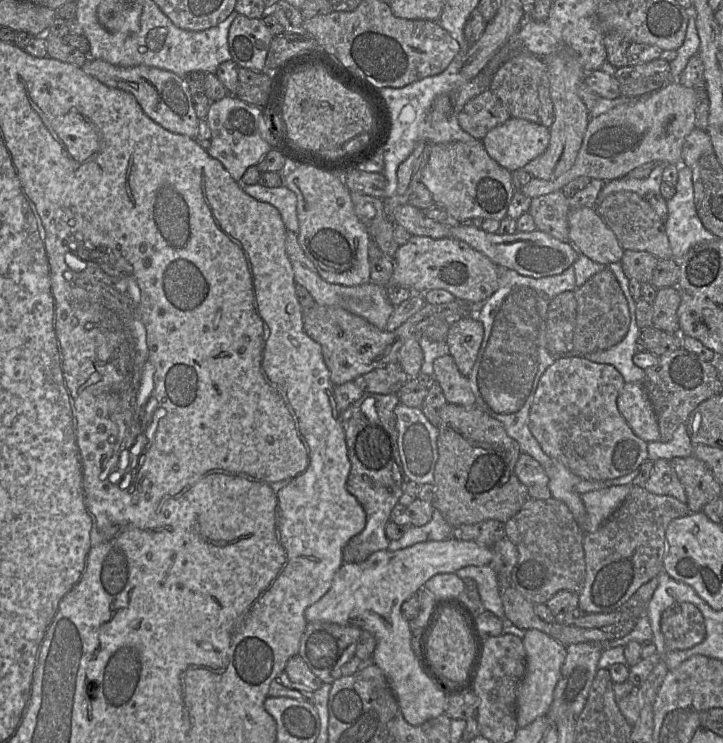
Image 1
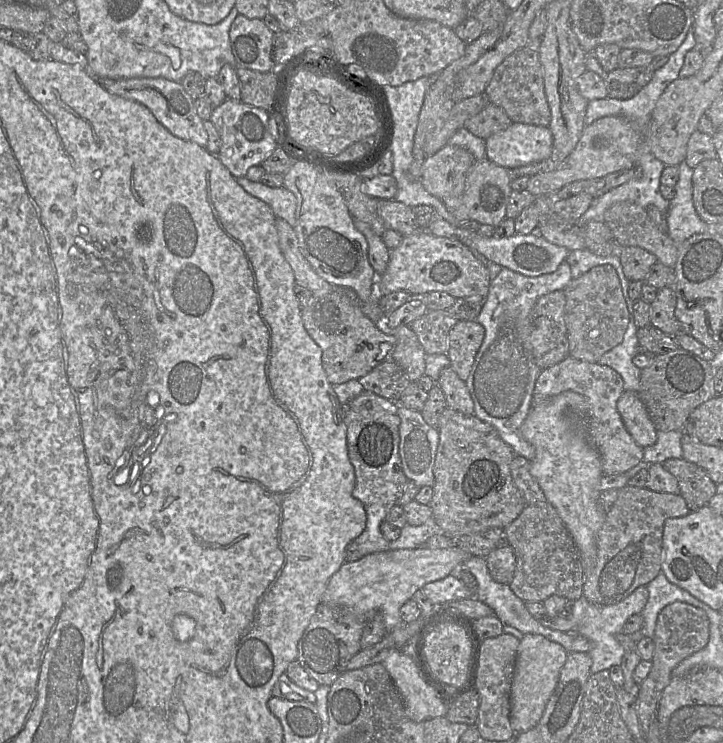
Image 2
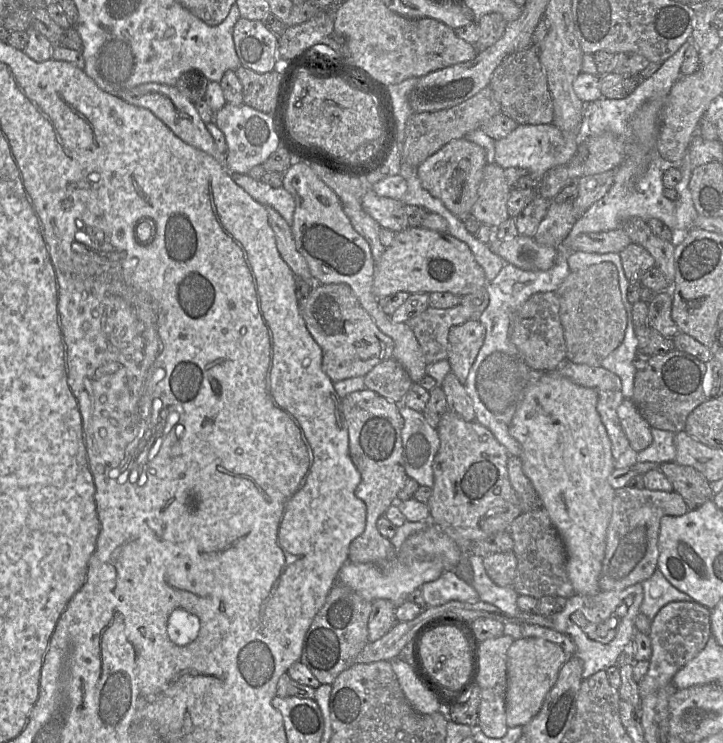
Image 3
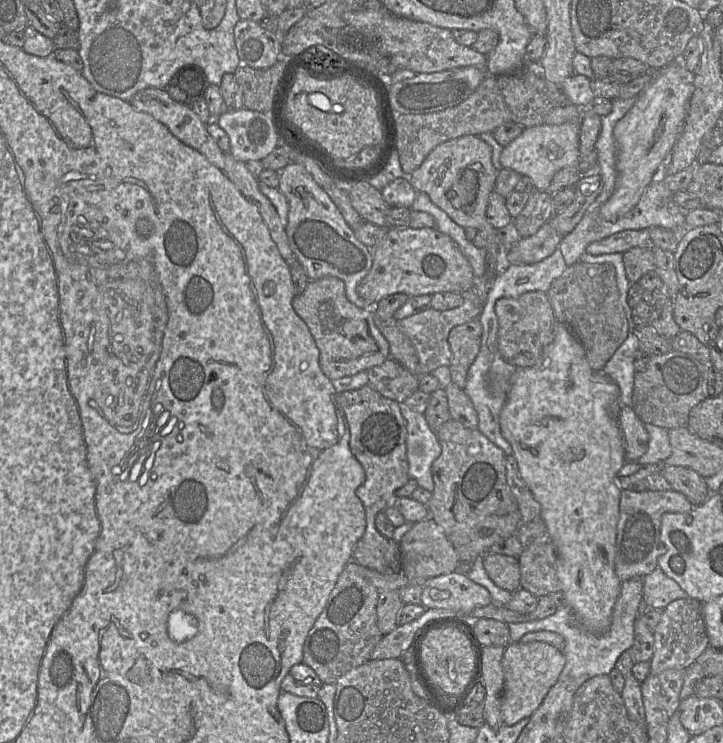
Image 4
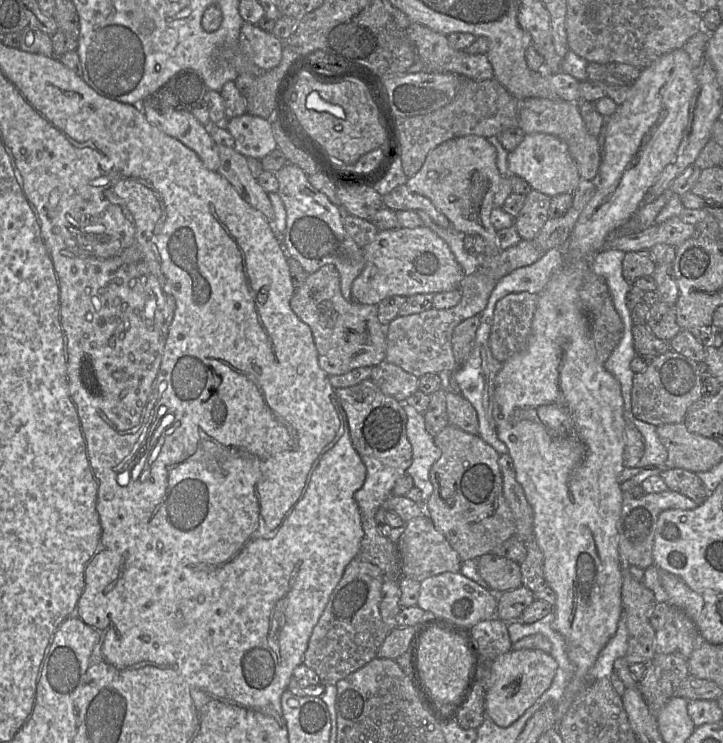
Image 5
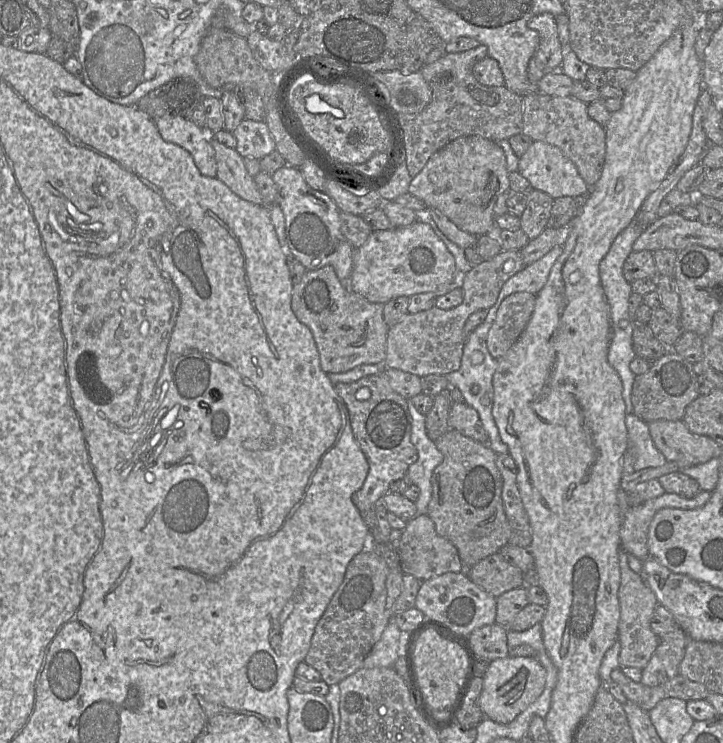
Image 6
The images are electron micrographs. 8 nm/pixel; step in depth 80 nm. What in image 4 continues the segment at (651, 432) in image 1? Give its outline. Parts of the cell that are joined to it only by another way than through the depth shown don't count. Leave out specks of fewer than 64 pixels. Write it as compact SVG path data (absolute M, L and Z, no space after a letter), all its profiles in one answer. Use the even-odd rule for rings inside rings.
M622 406L619 426L624 438L626 462L635 462L647 450L649 435L631 406Z

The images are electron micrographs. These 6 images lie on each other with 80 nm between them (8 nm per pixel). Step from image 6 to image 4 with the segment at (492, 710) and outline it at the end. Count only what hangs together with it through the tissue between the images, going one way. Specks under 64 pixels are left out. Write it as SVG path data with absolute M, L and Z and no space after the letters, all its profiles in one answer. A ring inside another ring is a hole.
M532 641L508 644L502 658L504 691L501 696L500 715L503 724L512 726L523 718L530 718L549 689L557 682L564 665L563 653L548 643Z

